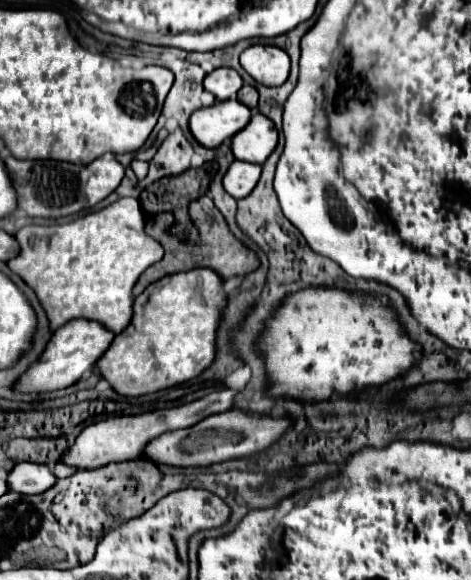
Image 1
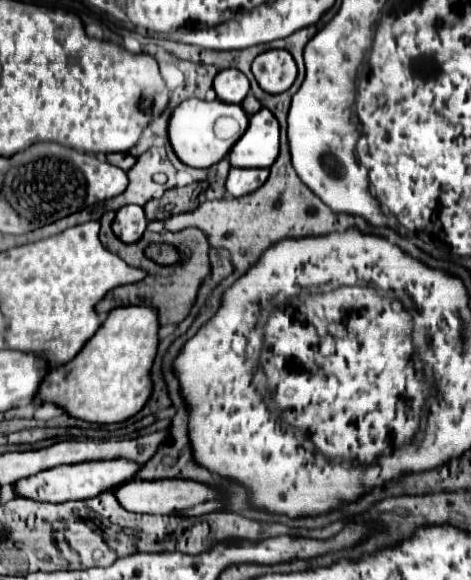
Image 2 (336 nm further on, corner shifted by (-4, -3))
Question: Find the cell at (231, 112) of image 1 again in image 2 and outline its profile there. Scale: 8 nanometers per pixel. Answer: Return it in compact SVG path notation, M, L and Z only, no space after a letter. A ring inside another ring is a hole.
M189 98L187 102L177 106L175 114L169 120L169 140L171 140L175 154L181 158L183 164L187 164L191 168L209 168L229 154L229 150L237 142L239 134L237 136L217 136L215 134L215 124L223 116L233 118L239 124L239 134L245 132L249 116L241 110L239 104L227 104L221 100L207 102L207 100L199 100L199 98Z

